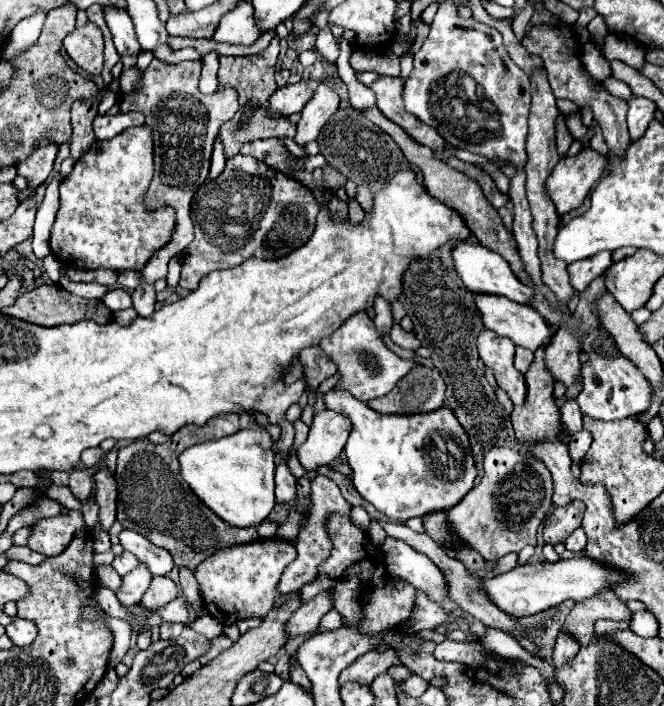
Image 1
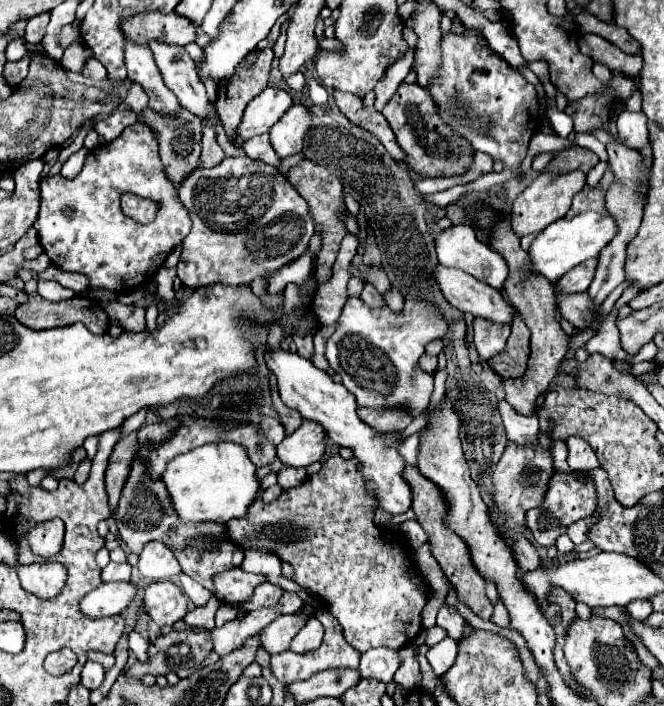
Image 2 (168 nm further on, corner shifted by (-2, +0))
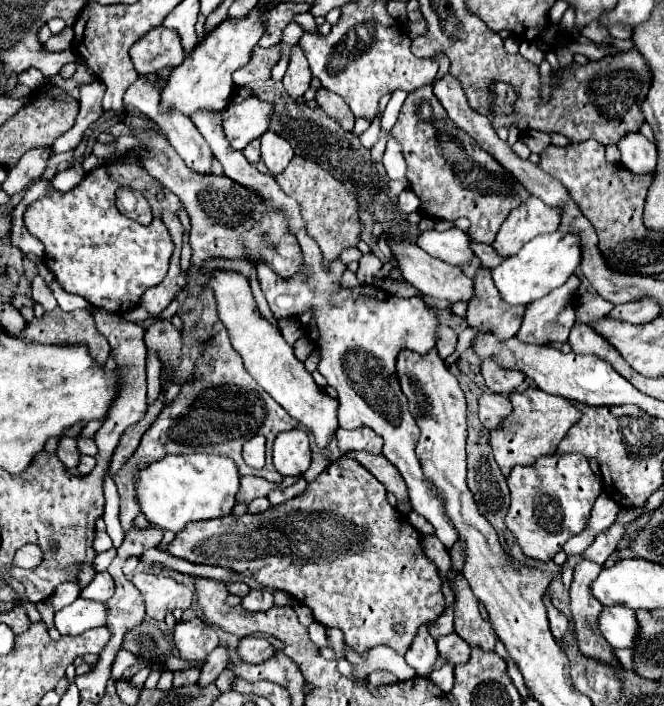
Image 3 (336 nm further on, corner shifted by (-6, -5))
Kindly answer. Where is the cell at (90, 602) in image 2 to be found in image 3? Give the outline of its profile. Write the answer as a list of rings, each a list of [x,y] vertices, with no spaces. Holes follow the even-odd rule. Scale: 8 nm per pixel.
[[[76,598],[70,606],[62,608],[54,616],[54,626],[60,634],[82,634],[90,628],[106,626],[108,606],[106,602]]]

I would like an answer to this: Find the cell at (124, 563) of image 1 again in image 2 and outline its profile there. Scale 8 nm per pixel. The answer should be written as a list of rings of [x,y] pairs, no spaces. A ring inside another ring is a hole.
[[[108,563],[102,571],[100,571],[100,577],[104,583],[110,583],[110,581],[128,581],[130,579],[130,571],[132,567],[128,563]]]

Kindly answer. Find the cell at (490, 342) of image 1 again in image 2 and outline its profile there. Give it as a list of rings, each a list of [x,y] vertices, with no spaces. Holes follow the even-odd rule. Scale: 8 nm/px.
[[[474,317],[472,329],[474,329],[474,347],[482,359],[498,355],[506,347],[506,339],[510,337],[508,325],[498,325],[482,317]]]

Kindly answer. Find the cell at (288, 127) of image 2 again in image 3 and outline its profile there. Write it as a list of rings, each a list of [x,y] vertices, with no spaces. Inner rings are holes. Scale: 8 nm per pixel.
[[[268,130],[266,134],[262,134],[260,142],[262,142],[260,150],[262,150],[264,164],[268,166],[268,170],[274,176],[280,174],[290,164],[290,160],[294,158],[294,148],[290,146],[290,142],[286,142],[286,138],[278,136],[272,130]]]

